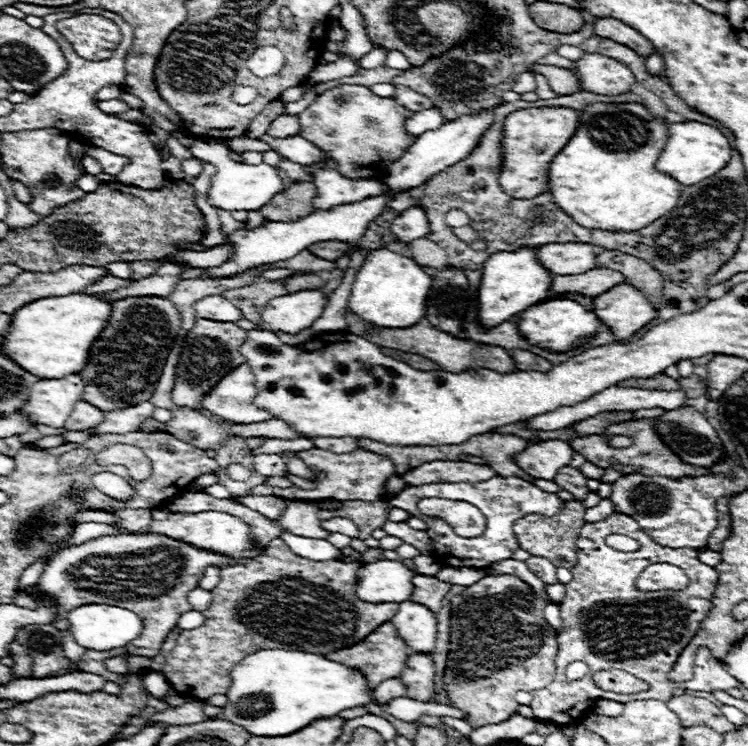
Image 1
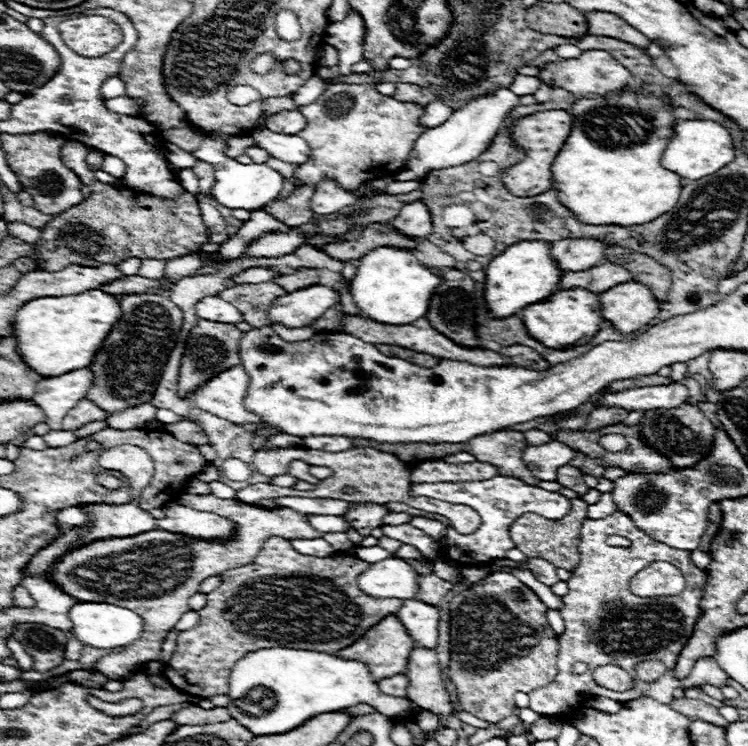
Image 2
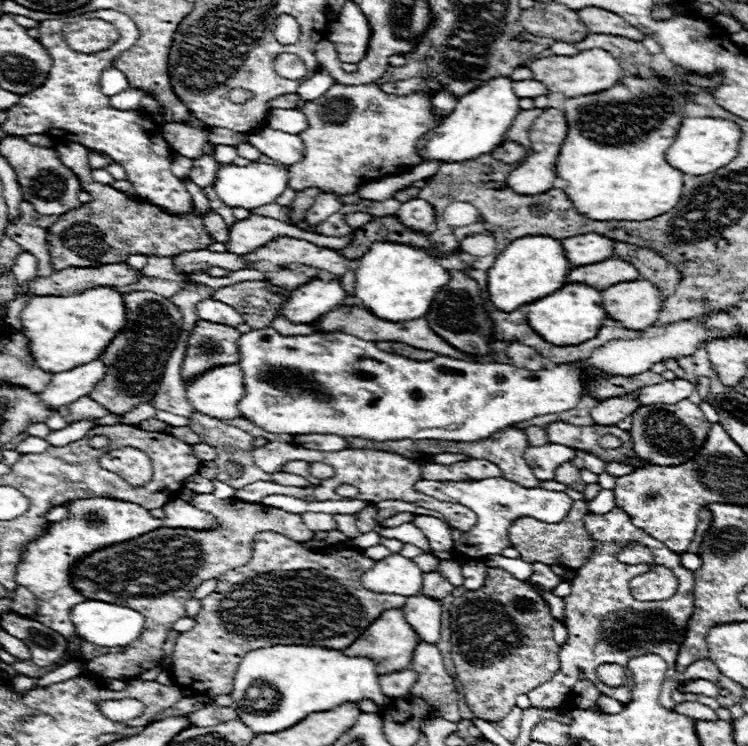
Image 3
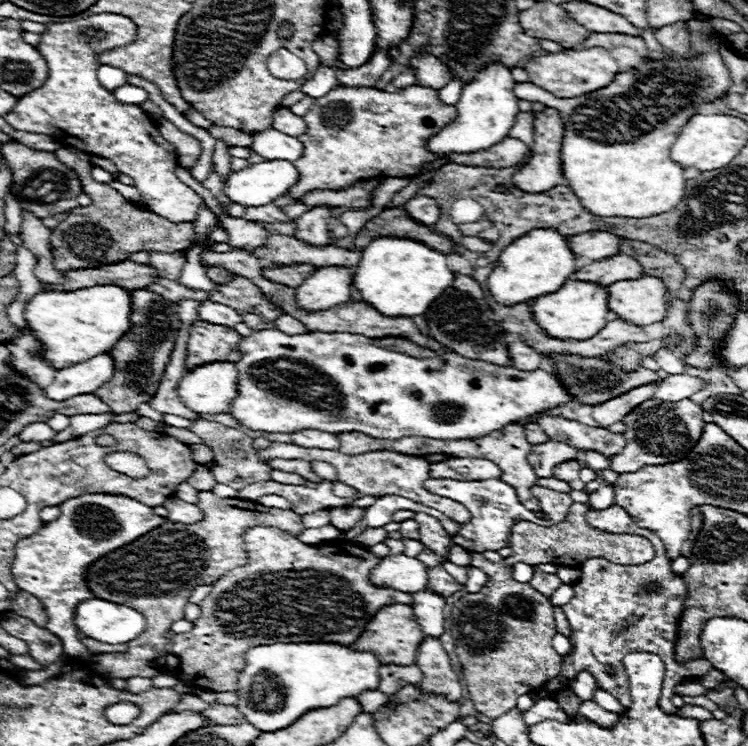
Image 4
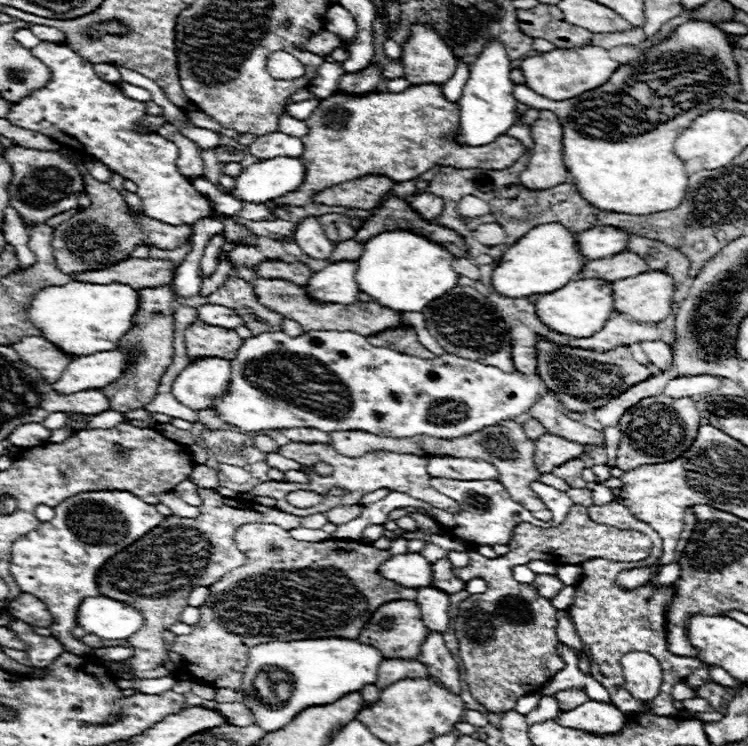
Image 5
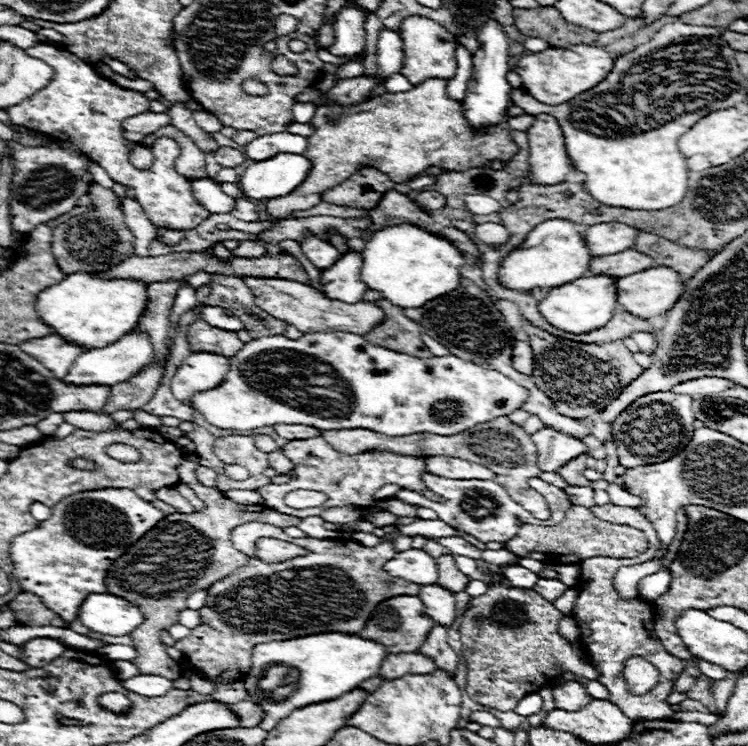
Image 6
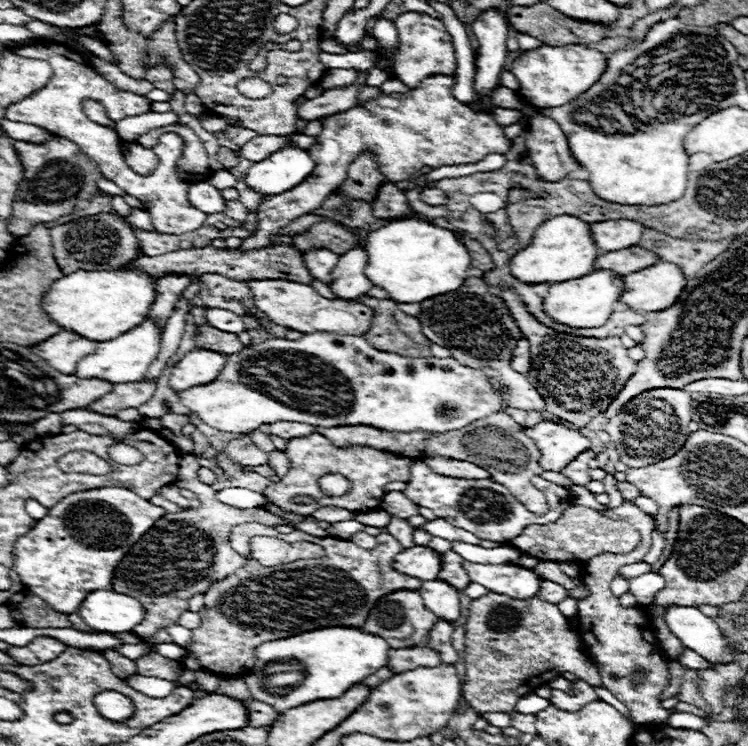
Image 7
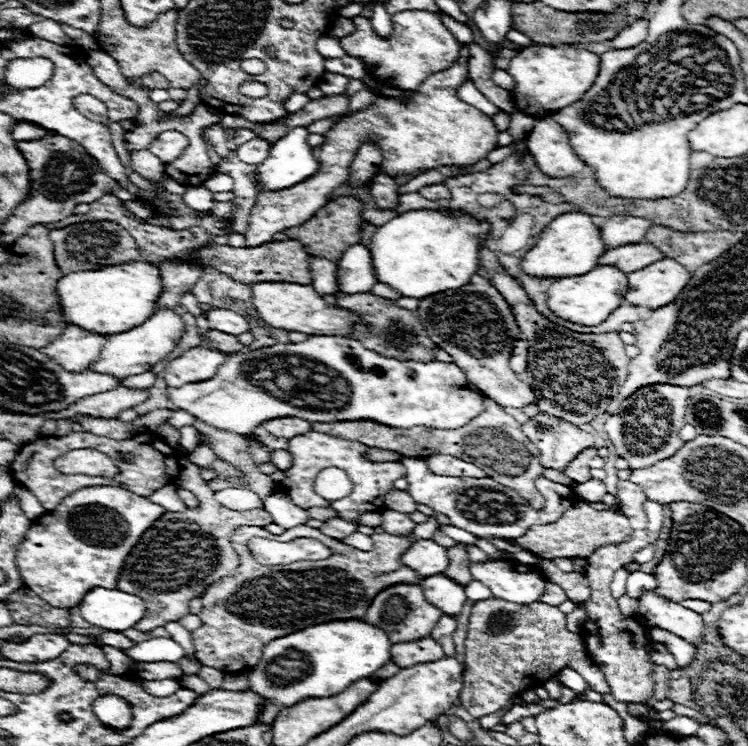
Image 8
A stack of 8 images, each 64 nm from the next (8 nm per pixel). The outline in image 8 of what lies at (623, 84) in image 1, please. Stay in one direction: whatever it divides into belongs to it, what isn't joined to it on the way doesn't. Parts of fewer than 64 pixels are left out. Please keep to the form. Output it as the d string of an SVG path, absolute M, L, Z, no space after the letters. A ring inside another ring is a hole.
M536 44L520 50L508 66L508 74L516 80L516 88L512 90L516 106L530 116L550 116L560 108L570 106L580 100L584 92L594 84L600 70L600 56L590 50L580 50L568 44L562 46L546 46Z

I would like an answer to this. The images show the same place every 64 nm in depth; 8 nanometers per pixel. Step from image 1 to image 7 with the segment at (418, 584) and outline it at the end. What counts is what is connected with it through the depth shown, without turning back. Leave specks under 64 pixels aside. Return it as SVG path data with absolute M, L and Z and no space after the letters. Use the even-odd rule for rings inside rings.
M446 552L442 554L442 570L438 574L440 580L452 584L456 590L464 590L470 582L468 574L462 570L462 556L458 556L456 552Z

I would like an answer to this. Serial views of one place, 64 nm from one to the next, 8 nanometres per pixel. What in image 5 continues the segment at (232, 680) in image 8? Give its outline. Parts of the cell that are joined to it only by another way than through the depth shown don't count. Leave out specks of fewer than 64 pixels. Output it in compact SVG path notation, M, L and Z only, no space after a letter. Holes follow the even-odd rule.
M218 688L214 700L216 702L242 702L244 694L240 690L232 690L232 688Z

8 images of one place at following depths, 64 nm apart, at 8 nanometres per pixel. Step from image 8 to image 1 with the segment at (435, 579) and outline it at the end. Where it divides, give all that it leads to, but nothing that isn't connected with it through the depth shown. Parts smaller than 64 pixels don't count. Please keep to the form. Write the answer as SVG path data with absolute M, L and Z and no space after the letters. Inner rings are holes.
M402 602L392 624L396 624L398 636L408 644L412 654L430 654L434 650L436 614L428 608L414 602Z

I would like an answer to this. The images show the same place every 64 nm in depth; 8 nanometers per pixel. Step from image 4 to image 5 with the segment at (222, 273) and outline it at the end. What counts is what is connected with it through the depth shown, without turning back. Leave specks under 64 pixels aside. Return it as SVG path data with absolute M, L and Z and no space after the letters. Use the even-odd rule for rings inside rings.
M220 252L218 256L218 266L214 273L203 280L201 296L208 296L211 292L216 291L230 276L234 276L235 272L225 252Z

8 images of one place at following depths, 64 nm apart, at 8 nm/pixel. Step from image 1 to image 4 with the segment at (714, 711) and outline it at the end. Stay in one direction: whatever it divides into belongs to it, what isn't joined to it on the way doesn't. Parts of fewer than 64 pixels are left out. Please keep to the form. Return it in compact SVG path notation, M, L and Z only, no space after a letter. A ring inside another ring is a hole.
M686 704L682 708L678 708L678 714L680 716L688 716L688 718L696 718L696 720L710 720L712 718L712 712L706 710L706 708L700 708L700 706L692 706L692 704Z

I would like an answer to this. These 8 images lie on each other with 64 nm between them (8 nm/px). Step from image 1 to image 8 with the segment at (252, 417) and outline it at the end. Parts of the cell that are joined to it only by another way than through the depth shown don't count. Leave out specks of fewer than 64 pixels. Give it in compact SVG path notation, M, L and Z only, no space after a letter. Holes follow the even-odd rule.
M192 348L184 352L180 358L172 360L166 368L166 384L168 386L184 386L190 382L200 382L216 376L216 370L226 360L222 352L208 348Z

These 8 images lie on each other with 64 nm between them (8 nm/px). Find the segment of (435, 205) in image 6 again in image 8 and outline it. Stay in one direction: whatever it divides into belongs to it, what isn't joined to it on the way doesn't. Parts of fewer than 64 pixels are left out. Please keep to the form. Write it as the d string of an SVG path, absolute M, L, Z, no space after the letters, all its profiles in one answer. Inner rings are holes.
M442 184L424 186L424 188L420 188L420 194L422 194L426 200L448 200L448 198L450 198L448 188L444 188Z

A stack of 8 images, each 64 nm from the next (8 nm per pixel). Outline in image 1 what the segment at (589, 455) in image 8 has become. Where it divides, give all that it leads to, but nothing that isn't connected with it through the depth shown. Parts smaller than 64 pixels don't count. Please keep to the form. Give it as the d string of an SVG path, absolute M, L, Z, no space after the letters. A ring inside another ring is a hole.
M564 466L564 468L560 468L560 472L556 474L556 480L554 480L562 490L568 490L572 496L574 496L574 500L580 500L580 496L582 496L582 500L584 500L584 496L590 492L588 490L588 486L586 486L586 478L582 476L582 472L580 470L576 470L576 468L572 468L572 466Z

